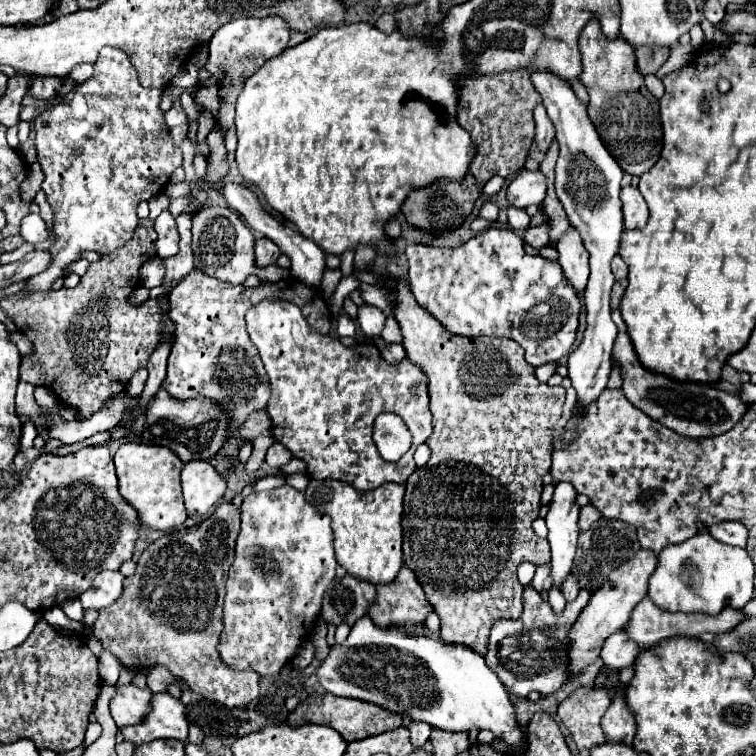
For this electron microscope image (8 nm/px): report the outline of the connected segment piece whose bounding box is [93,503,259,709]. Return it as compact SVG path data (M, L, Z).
M221 503L221 505L215 509L215 513L213 513L211 517L207 517L203 523L199 523L199 525L195 525L195 527L189 527L189 529L173 531L173 533L169 533L169 535L157 539L155 543L151 543L151 545L143 551L143 555L139 557L135 573L133 573L131 577L125 577L121 597L119 597L113 605L99 609L99 617L97 617L95 625L93 625L93 635L103 643L103 649L105 649L105 651L113 653L113 655L119 659L119 663L121 663L123 667L131 669L131 671L147 673L147 671L153 669L155 665L163 665L163 667L167 667L173 675L181 677L181 679L191 687L191 691L203 695L205 699L215 701L215 703L221 703L221 705L225 705L225 707L245 709L245 705L249 705L253 699L259 697L259 675L257 675L255 671L235 671L233 667L227 667L227 665L223 663L219 651L217 651L217 645L219 645L219 641L221 641L221 631L223 631L225 577L227 577L227 569L229 569L229 565L233 563L233 549L235 549L235 539L237 539L237 535L239 535L239 523L241 523L239 517L241 517L241 513L239 513L239 509L235 509L233 503Z

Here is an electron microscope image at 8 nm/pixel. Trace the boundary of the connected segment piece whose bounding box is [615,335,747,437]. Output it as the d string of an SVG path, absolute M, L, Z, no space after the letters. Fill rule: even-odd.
M619 335L615 347L617 359L623 367L623 391L627 399L647 413L651 419L659 421L661 425L685 435L685 437L713 437L729 431L743 415L747 405L731 393L719 391L707 383L691 383L691 381L677 381L663 373L653 373L645 369L635 353L635 347L627 335Z

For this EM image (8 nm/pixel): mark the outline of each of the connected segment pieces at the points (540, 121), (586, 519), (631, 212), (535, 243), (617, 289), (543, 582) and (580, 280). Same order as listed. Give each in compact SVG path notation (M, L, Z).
M537 105L535 109L535 125L537 125L535 127L535 145L541 153L547 153L555 139L555 133L553 133L553 123L549 121L543 105Z
M585 505L581 507L581 513L579 513L579 533L585 533L601 515L597 513L597 509L593 509L593 505Z
M623 187L621 189L621 203L623 203L623 227L629 229L641 229L647 223L647 205L641 197L637 187Z
M543 223L543 225L539 225L539 227L529 227L529 229L525 229L525 233L523 233L523 241L527 243L527 245L531 245L531 247L545 247L545 245L549 245L549 235L547 235L547 225Z
M615 281L611 291L611 309L619 309L619 303L623 299L623 293L627 289L627 281Z
M549 565L537 567L537 573L535 573L535 577L533 577L531 587L533 587L537 593L545 593L545 591L551 589L551 581L549 581Z
M575 229L569 231L557 243L557 251L559 251L559 259L557 261L563 267L565 277L573 285L575 293L579 297L583 297L585 287L587 287L587 279L589 279L589 253L583 247L581 235Z

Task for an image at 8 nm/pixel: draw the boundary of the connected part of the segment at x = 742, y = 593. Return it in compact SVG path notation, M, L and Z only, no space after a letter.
M699 533L683 543L669 545L657 555L657 567L649 577L649 599L661 609L681 613L717 615L725 607L741 609L753 597L753 561L745 549Z

